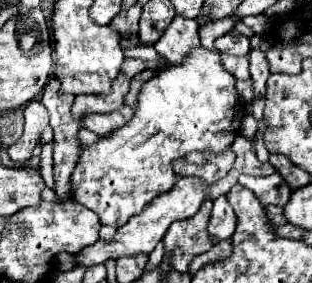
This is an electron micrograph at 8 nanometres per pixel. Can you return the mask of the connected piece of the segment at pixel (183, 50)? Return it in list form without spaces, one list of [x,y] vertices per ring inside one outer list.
[[[175,16],[175,20],[167,26],[163,36],[153,44],[159,56],[167,60],[167,64],[181,64],[191,48],[199,46],[199,24],[195,20],[187,20]]]

